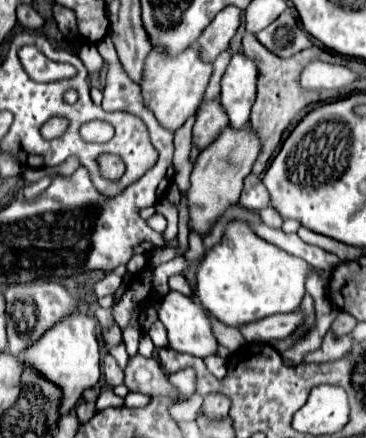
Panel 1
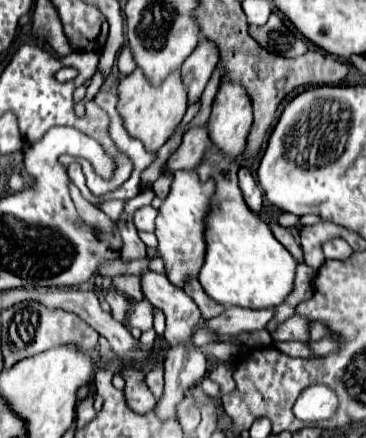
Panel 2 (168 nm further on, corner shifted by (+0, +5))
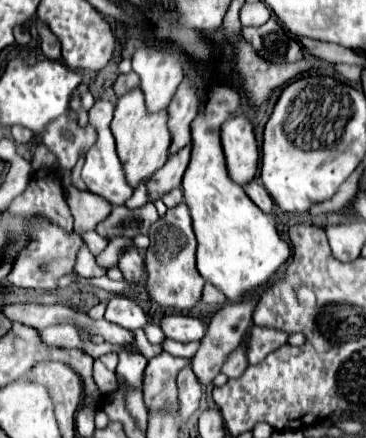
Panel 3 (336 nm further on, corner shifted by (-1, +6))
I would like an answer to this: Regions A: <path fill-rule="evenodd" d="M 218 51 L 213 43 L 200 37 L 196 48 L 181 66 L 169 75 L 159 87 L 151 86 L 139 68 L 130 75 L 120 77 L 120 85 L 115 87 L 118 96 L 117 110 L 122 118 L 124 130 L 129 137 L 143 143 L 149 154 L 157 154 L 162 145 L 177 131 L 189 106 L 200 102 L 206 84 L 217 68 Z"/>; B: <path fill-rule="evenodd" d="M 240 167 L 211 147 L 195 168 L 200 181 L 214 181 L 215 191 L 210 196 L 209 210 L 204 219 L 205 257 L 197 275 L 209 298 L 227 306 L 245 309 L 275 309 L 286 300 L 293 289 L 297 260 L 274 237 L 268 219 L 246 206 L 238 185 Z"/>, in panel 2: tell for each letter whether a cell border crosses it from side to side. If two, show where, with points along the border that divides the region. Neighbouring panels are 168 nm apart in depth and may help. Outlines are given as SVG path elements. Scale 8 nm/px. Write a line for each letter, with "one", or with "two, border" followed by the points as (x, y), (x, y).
A: two, border (180, 70), (180, 80), (186, 93), (186, 104), (188, 106)
B: one

